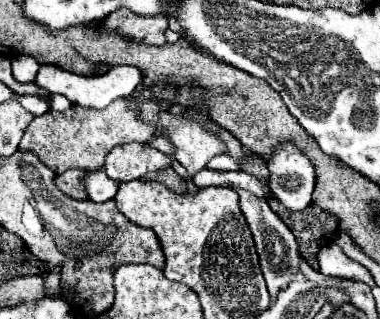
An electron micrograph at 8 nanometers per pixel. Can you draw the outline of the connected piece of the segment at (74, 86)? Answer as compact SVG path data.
M40 65L38 77L36 77L38 85L42 89L46 89L50 95L66 95L74 105L86 105L86 107L94 107L94 109L104 109L108 107L114 99L130 95L142 81L142 73L136 67L130 65L118 65L114 69L108 71L108 75L100 75L100 77L82 77L82 75L74 75L68 71L62 71L60 67L52 67L52 65Z

